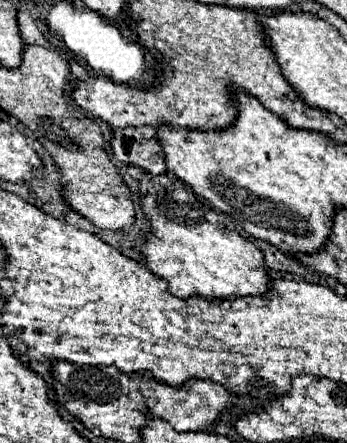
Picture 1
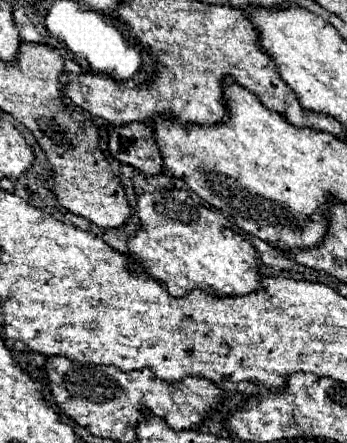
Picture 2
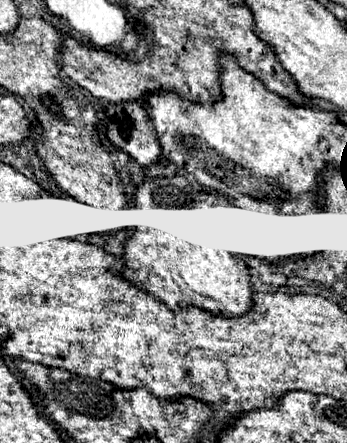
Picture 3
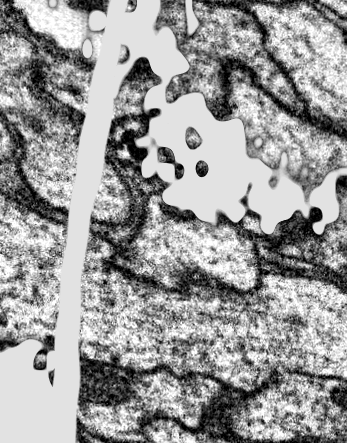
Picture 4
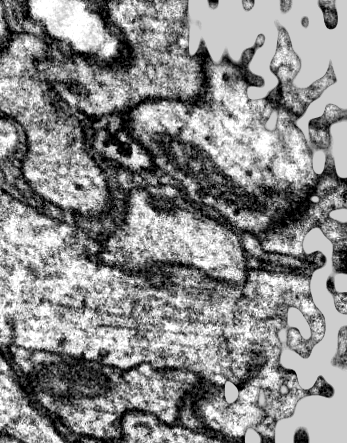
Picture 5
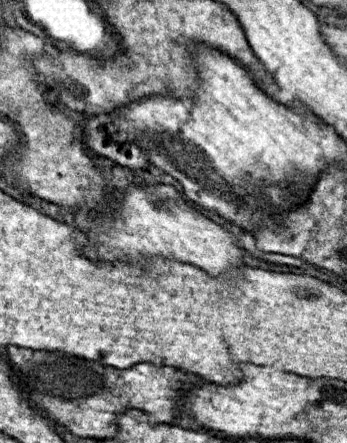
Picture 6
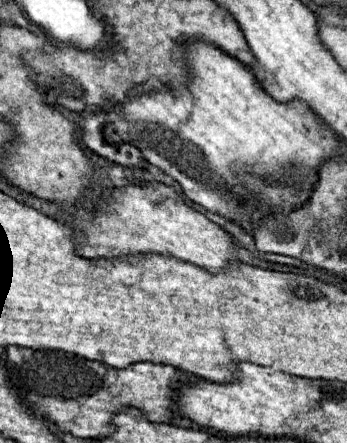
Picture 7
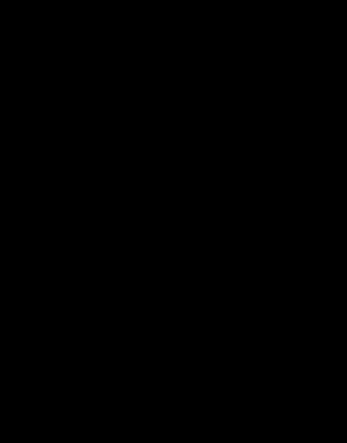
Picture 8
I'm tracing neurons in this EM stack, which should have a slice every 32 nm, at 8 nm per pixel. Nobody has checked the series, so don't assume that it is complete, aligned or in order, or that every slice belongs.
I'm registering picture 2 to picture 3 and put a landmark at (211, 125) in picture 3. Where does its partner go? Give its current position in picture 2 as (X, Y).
(210, 141)

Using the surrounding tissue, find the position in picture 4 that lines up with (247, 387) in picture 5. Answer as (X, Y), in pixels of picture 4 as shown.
(261, 390)

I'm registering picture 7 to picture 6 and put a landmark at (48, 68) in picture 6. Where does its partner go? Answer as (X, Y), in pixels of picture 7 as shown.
(48, 68)

